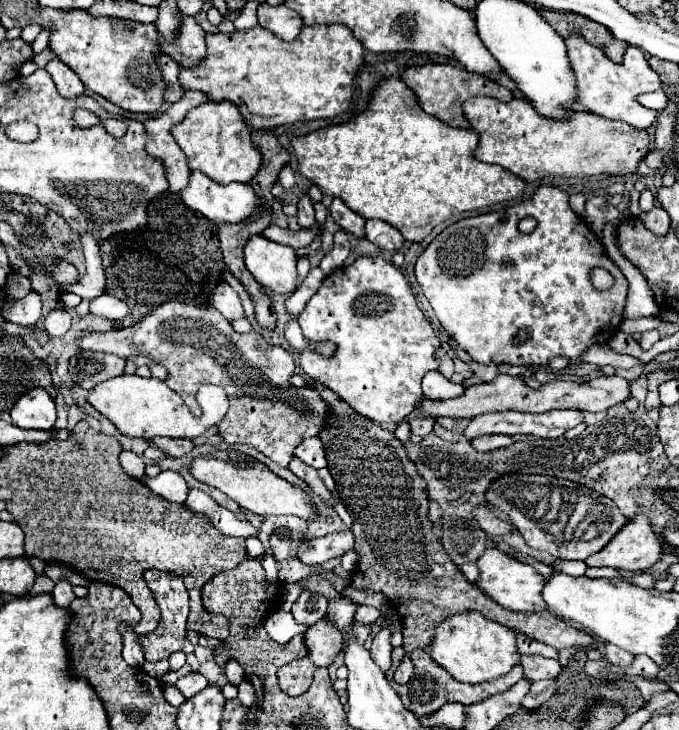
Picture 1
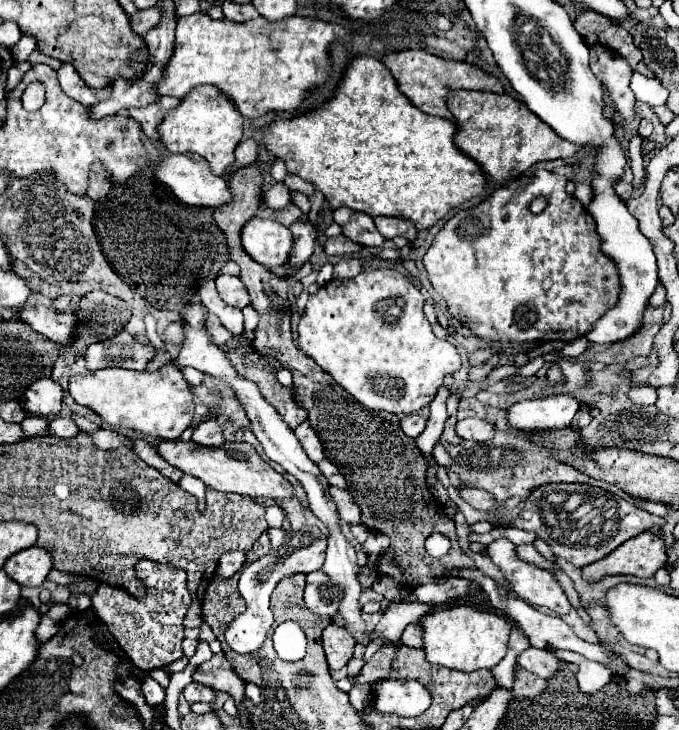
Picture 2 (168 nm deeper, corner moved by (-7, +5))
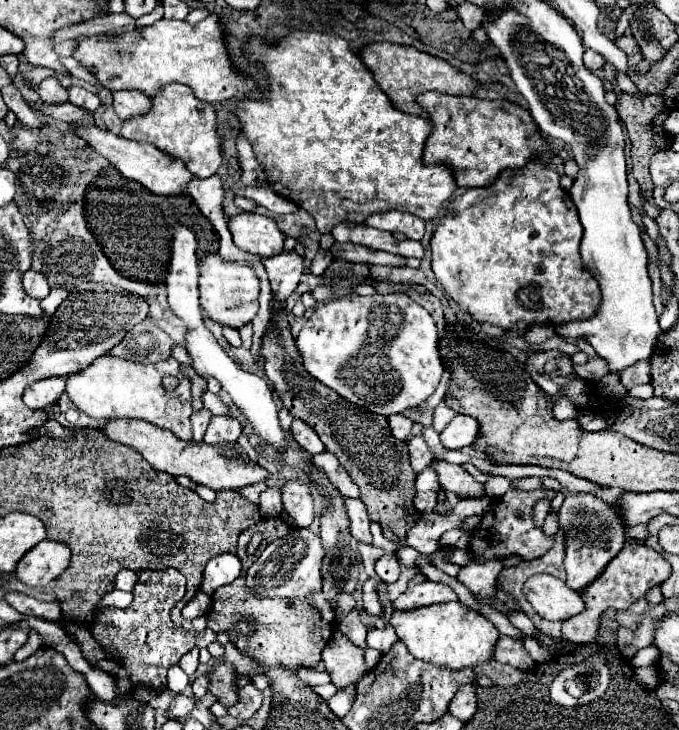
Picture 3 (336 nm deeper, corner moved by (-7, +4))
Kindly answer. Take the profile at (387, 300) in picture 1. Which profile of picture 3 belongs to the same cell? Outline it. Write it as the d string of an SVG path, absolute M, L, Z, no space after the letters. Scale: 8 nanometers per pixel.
M404 293L392 295L344 295L326 305L318 305L306 325L296 337L296 347L302 355L304 369L346 397L348 401L362 405L384 417L404 413L418 407L438 387L444 373L444 361L438 349L438 327L432 315Z

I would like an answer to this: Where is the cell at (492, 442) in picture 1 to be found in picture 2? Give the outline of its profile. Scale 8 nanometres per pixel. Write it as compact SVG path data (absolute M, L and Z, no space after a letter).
M466 418L456 422L456 434L462 440L474 440L474 442L484 442L494 436L492 424L480 420L480 418Z

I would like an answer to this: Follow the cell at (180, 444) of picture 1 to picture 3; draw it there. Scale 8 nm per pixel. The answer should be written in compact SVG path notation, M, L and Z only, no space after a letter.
M214 415L206 433L204 441L206 443L222 443L222 441L236 441L242 433L242 427L236 419L228 415Z

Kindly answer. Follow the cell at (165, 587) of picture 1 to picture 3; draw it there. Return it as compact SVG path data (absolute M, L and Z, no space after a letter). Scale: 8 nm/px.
M178 569L164 571L136 571L138 581L134 585L132 605L126 609L108 607L102 609L92 623L74 625L70 621L68 635L76 639L84 657L98 669L116 677L118 687L124 693L132 693L134 687L154 687L156 691L166 689L166 671L176 665L184 653L196 647L196 637L176 627L170 619L172 607L184 597L186 579Z

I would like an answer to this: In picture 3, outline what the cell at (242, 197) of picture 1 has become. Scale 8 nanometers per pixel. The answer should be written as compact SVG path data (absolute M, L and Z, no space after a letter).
M82 125L82 127L76 127L74 133L82 139L86 139L88 145L92 145L100 155L104 155L106 159L110 159L116 169L128 177L128 179L134 179L138 183L142 183L146 189L150 189L152 193L158 193L158 195L180 195L180 193L186 193L186 187L190 181L194 181L194 173L188 171L186 163L184 161L178 161L170 155L166 155L164 151L156 149L154 145L146 145L146 143L138 143L138 141L128 141L124 137L118 137L110 131L102 131L100 127L96 125Z

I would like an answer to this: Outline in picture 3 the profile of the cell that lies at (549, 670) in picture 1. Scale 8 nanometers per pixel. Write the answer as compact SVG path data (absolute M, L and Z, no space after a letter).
M514 637L498 639L498 645L494 649L494 659L498 663L506 663L506 665L512 665L522 671L530 671L536 665L536 661L530 657L530 653L524 647L524 641L514 639Z

